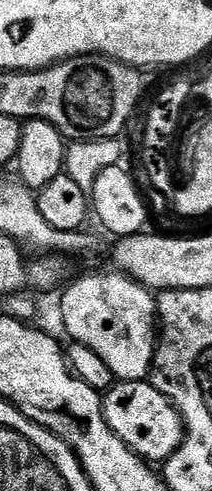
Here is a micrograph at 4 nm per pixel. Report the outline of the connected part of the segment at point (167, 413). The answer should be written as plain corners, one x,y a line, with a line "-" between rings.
116,381
102,395
102,399
103,415
109,428
113,428
113,432
117,432
121,440
125,440
125,444
134,454
138,454
148,463
162,464
173,456
173,452
177,452
185,437
183,417
175,405
158,388
152,386
150,381

